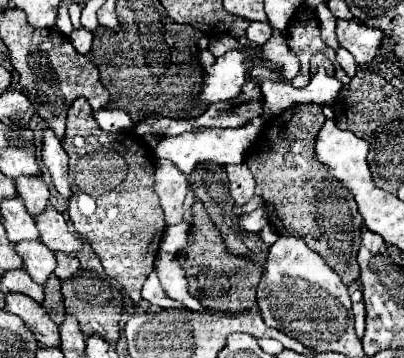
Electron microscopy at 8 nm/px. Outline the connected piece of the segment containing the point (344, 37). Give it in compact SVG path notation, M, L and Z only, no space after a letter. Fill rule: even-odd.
M337 20L337 40L341 48L349 50L357 64L369 64L383 40L383 32L377 28L365 28L359 22Z

